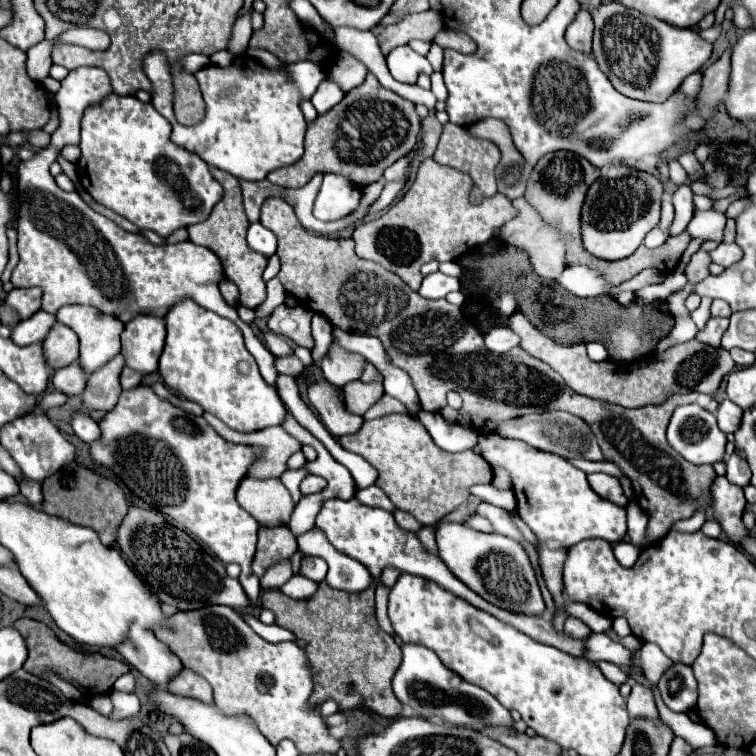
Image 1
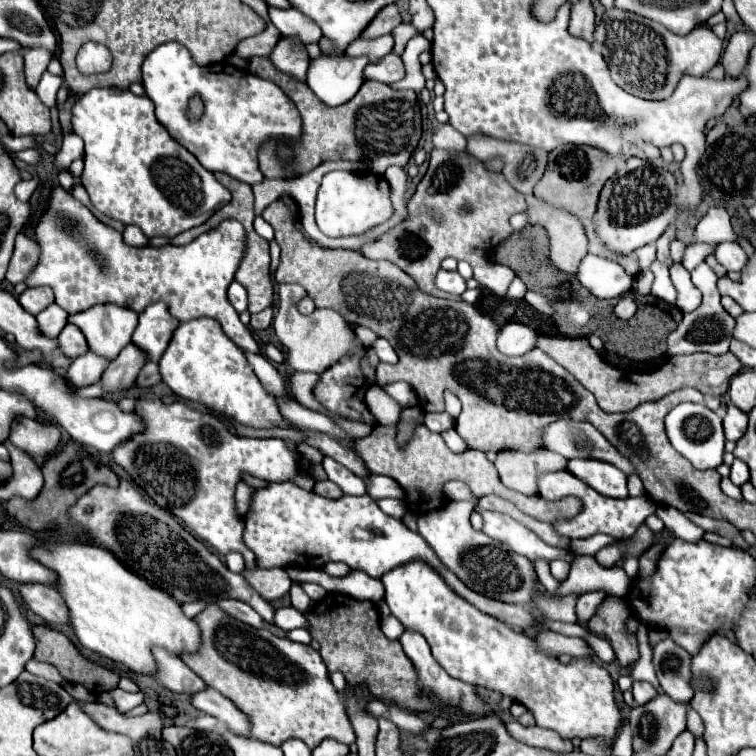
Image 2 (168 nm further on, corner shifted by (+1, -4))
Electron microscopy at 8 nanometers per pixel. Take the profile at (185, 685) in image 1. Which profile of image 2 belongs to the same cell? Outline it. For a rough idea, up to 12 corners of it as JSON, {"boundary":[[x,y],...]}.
{"boundary":[[214,688],[190,696],[230,732],[250,736],[248,718]]}

